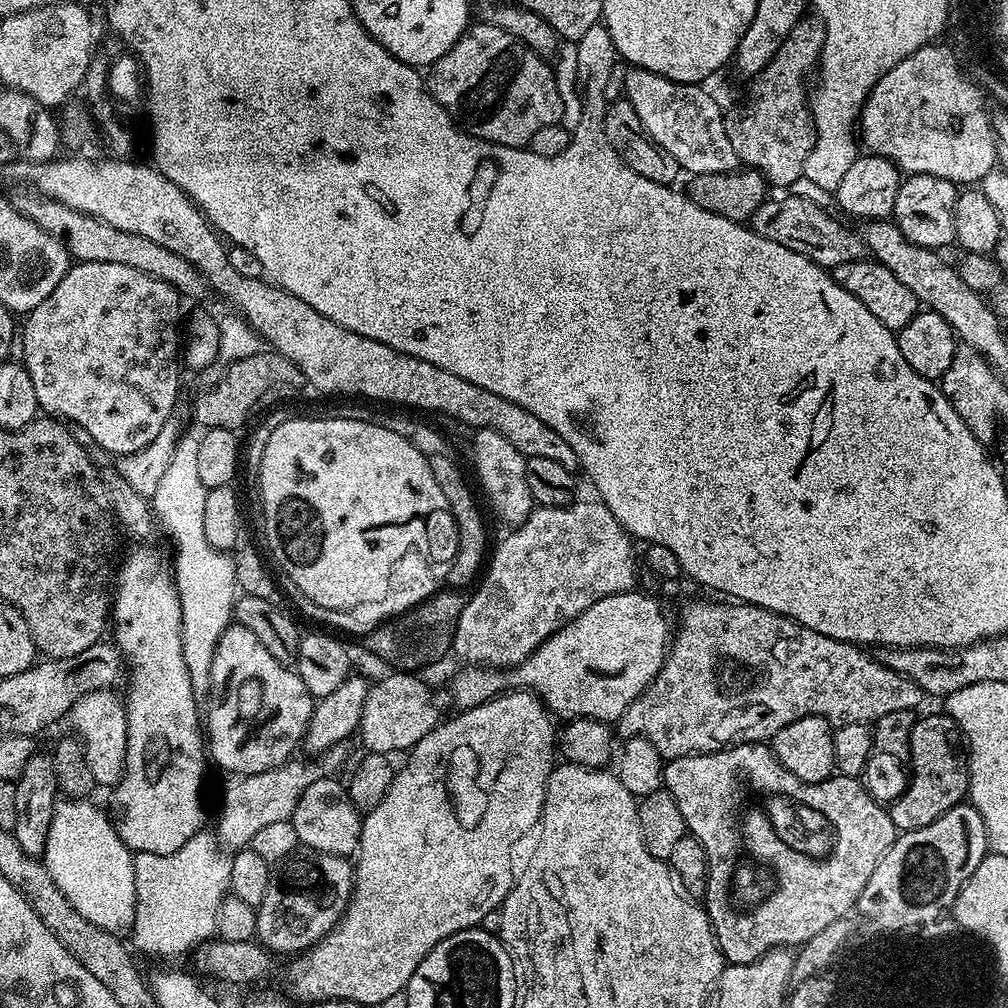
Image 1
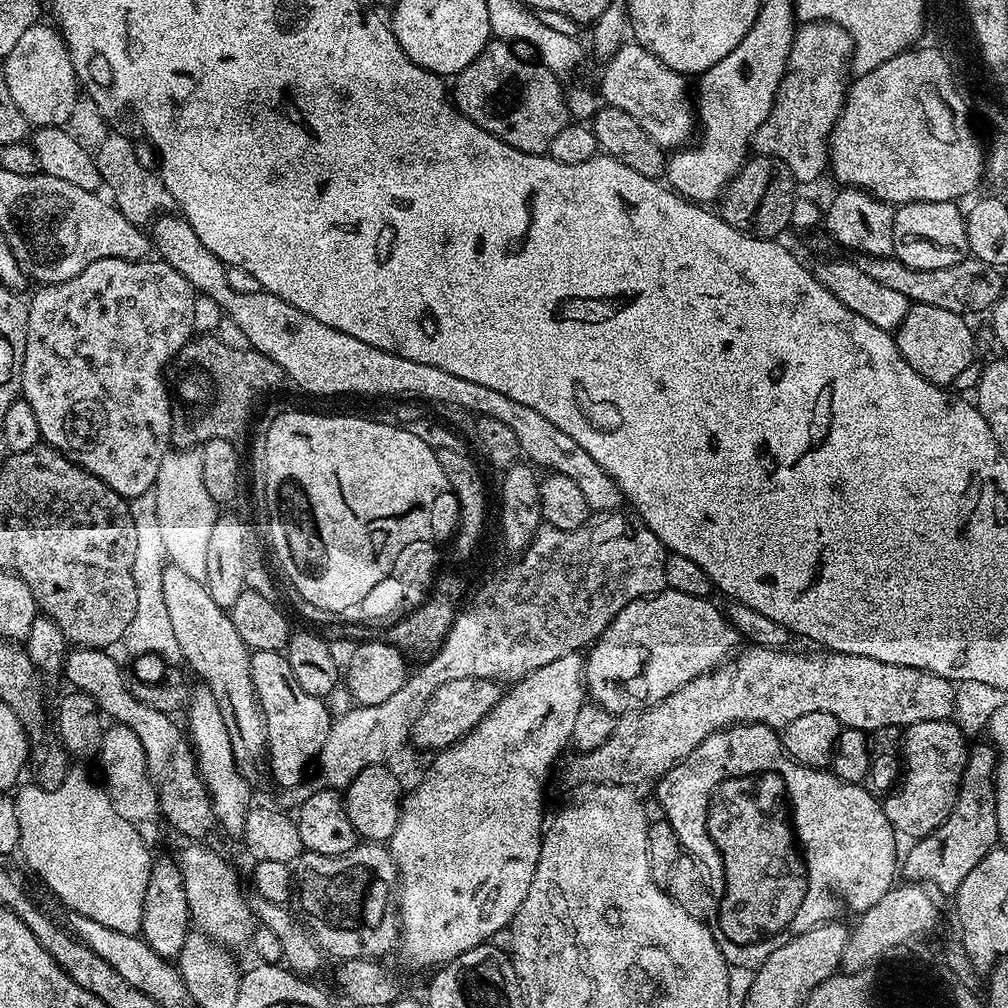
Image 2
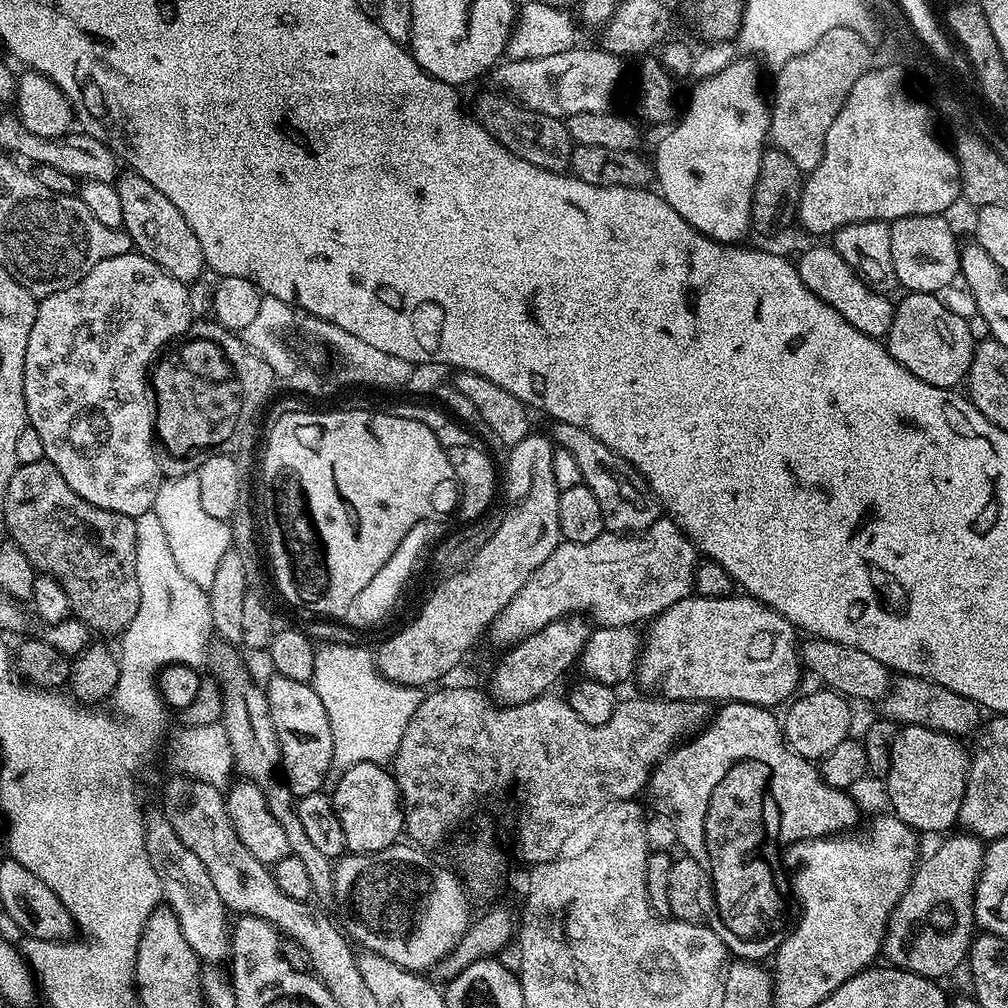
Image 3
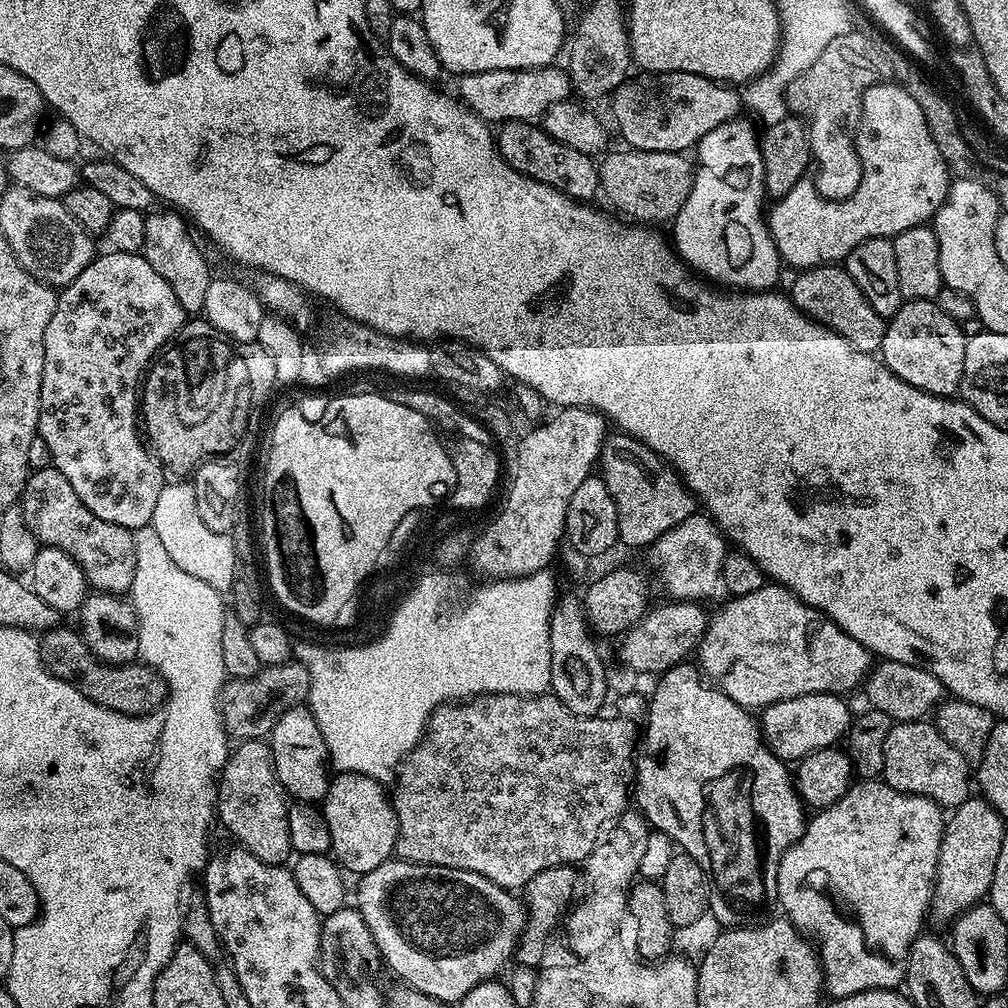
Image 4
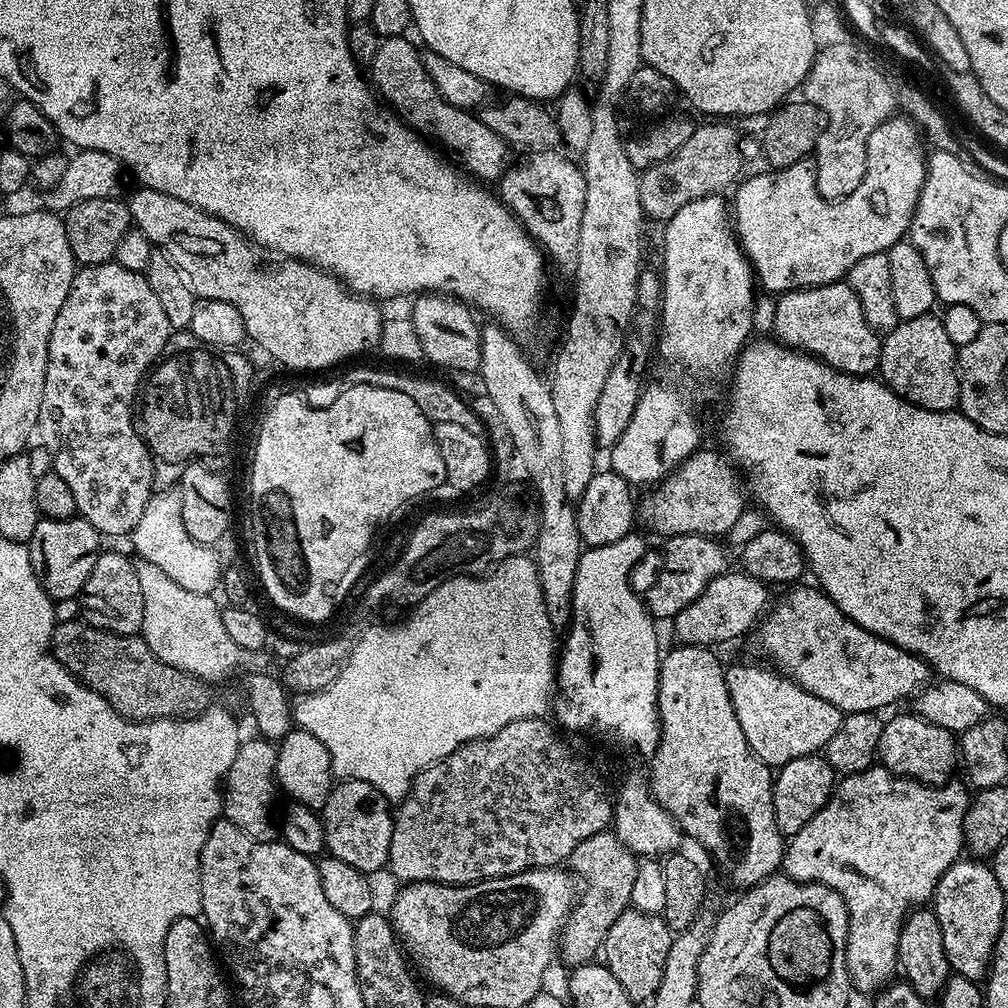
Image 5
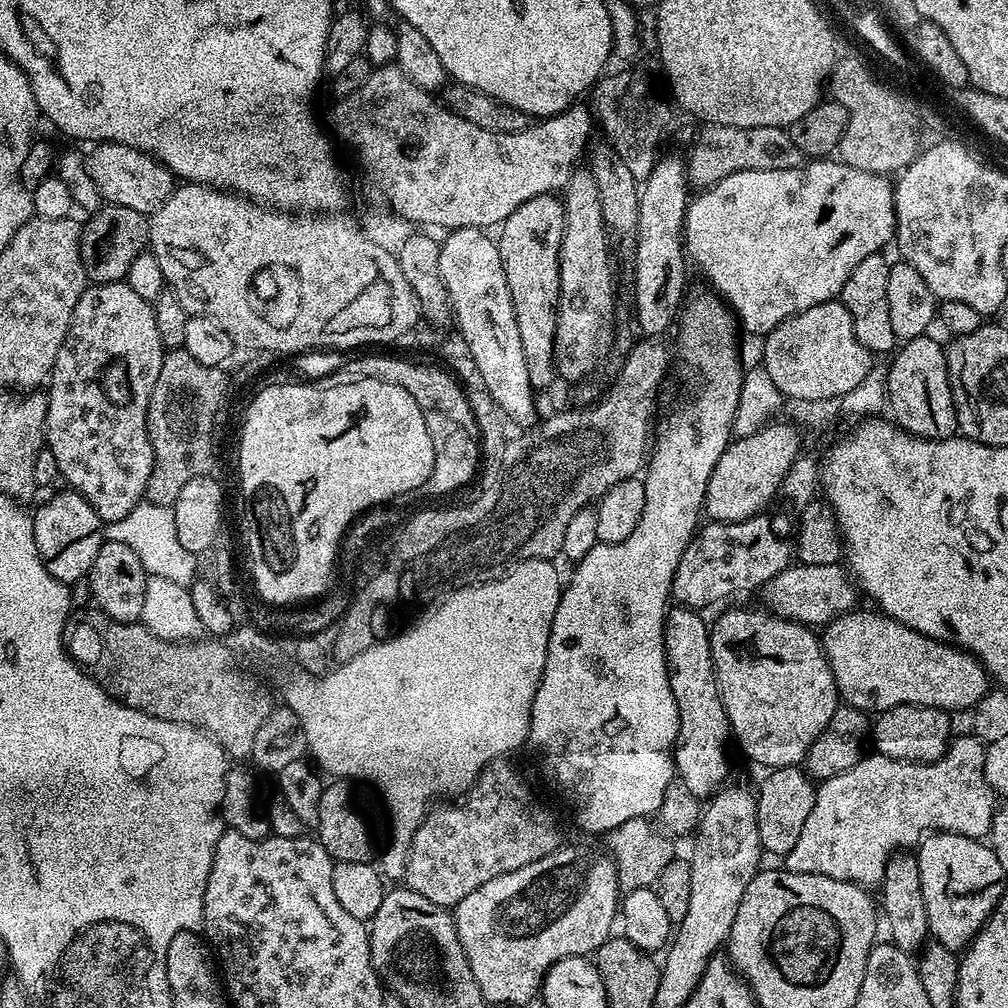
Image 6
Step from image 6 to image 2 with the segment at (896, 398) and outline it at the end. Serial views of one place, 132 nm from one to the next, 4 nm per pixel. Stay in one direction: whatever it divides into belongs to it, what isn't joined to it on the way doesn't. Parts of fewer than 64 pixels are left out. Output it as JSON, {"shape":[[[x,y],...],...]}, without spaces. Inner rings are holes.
{"shape":[[[912,304],[906,318],[902,318],[900,327],[894,333],[894,339],[902,358],[922,378],[931,384],[952,386],[956,379],[967,370],[976,356],[976,340],[972,337],[972,328],[963,316],[938,306]]]}

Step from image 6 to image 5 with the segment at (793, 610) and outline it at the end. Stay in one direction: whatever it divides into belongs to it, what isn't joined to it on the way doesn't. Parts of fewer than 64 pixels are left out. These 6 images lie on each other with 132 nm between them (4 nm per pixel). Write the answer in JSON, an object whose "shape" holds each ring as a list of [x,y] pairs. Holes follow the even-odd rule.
{"shape":[[[729,570],[714,578],[702,590],[702,594],[682,614],[671,621],[670,627],[676,631],[681,645],[699,644],[701,646],[717,646],[727,640],[736,640],[757,627],[758,621],[765,615],[768,604],[769,585],[758,578],[748,576],[742,570]]]}

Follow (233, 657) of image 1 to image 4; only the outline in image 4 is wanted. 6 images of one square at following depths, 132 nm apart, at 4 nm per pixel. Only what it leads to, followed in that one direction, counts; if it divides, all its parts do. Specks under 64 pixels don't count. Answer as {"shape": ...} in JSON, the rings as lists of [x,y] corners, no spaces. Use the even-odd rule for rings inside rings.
{"shape":[[[307,706],[286,709],[272,728],[270,747],[276,777],[285,793],[296,802],[323,801],[330,779],[330,761],[328,747],[312,709]]]}

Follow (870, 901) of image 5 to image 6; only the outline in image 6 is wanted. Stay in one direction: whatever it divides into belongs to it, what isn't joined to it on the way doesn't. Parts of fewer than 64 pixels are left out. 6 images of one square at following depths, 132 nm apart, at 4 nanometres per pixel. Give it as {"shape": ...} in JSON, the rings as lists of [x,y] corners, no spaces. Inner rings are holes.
{"shape":[[[972,734],[959,736],[949,743],[942,759],[929,764],[915,764],[879,754],[868,754],[858,762],[858,766],[850,766],[850,770],[843,774],[823,781],[817,787],[814,810],[810,810],[802,826],[798,843],[788,856],[783,857],[783,867],[790,872],[822,874],[835,880],[848,880],[851,884],[876,886],[893,852],[915,849],[925,836],[933,832],[987,837],[992,831],[998,797],[990,790],[990,782],[986,782],[985,745]]]}

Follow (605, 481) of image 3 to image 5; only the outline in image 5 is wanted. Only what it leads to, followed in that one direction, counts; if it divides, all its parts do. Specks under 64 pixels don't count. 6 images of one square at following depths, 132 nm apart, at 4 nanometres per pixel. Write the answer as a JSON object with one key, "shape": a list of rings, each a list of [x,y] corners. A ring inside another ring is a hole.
{"shape":[[[697,450],[684,461],[675,472],[661,480],[638,500],[638,520],[660,538],[670,536],[711,536],[727,537],[734,522],[746,510],[746,488],[736,475],[737,469],[723,451],[704,452]],[[741,484],[741,485],[740,485]]]}

